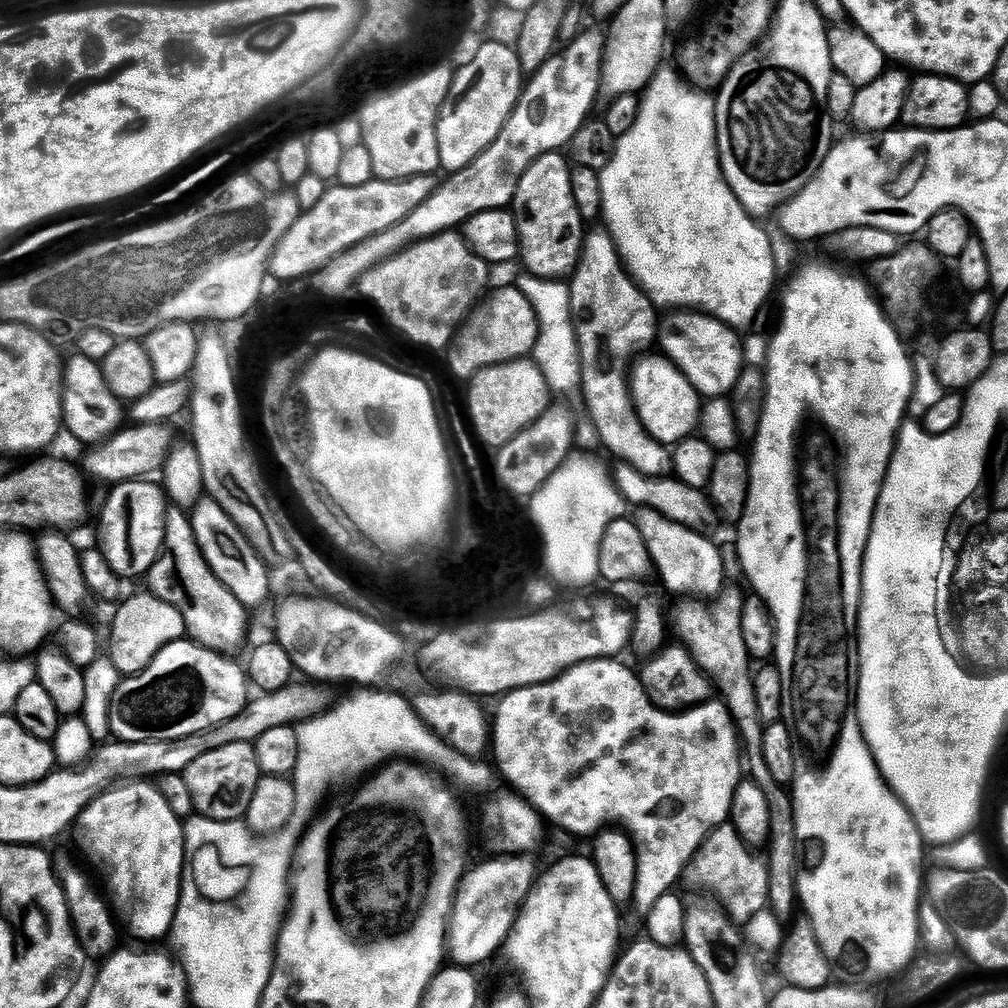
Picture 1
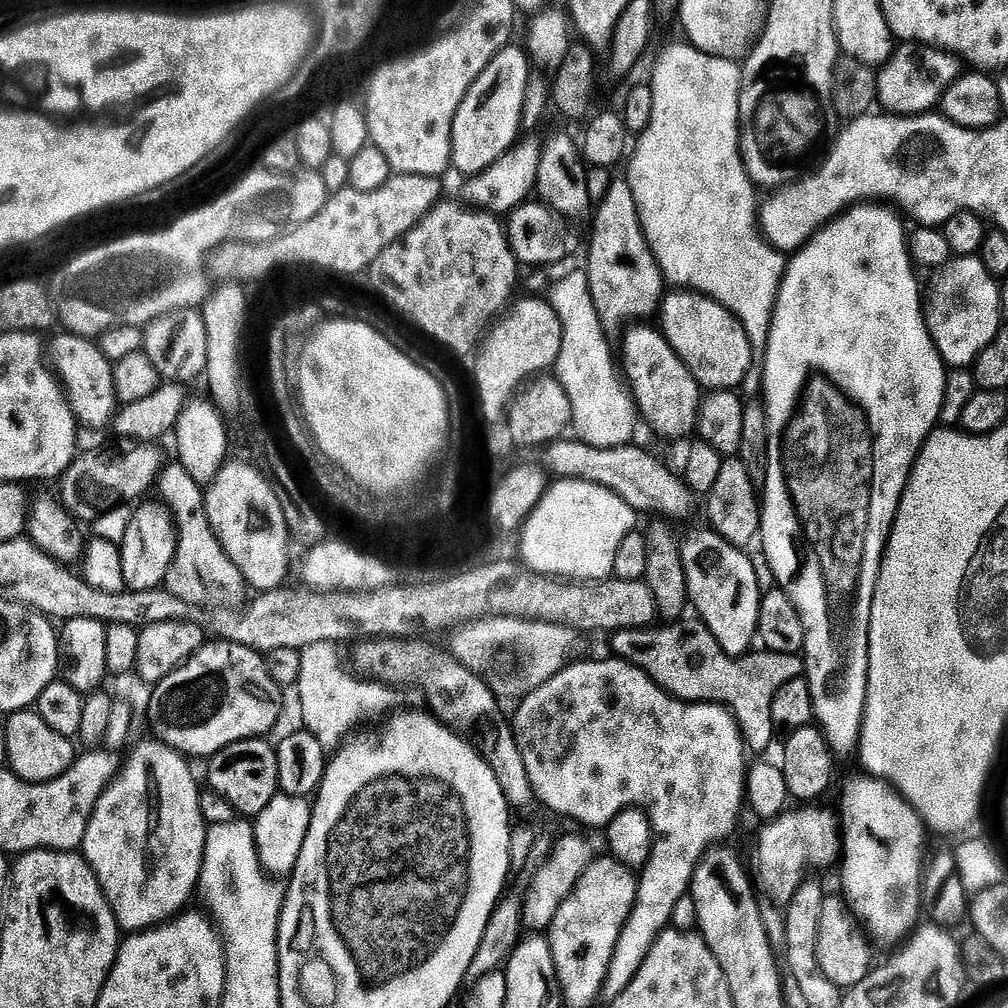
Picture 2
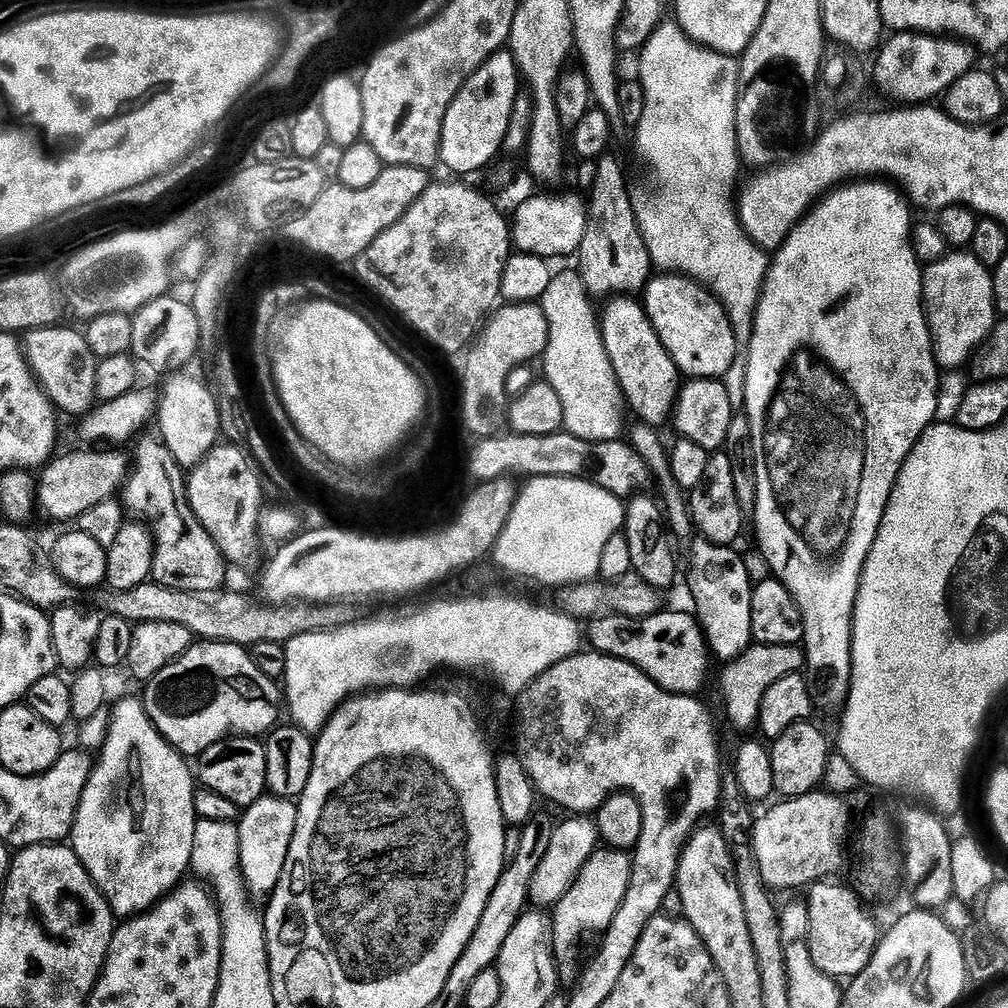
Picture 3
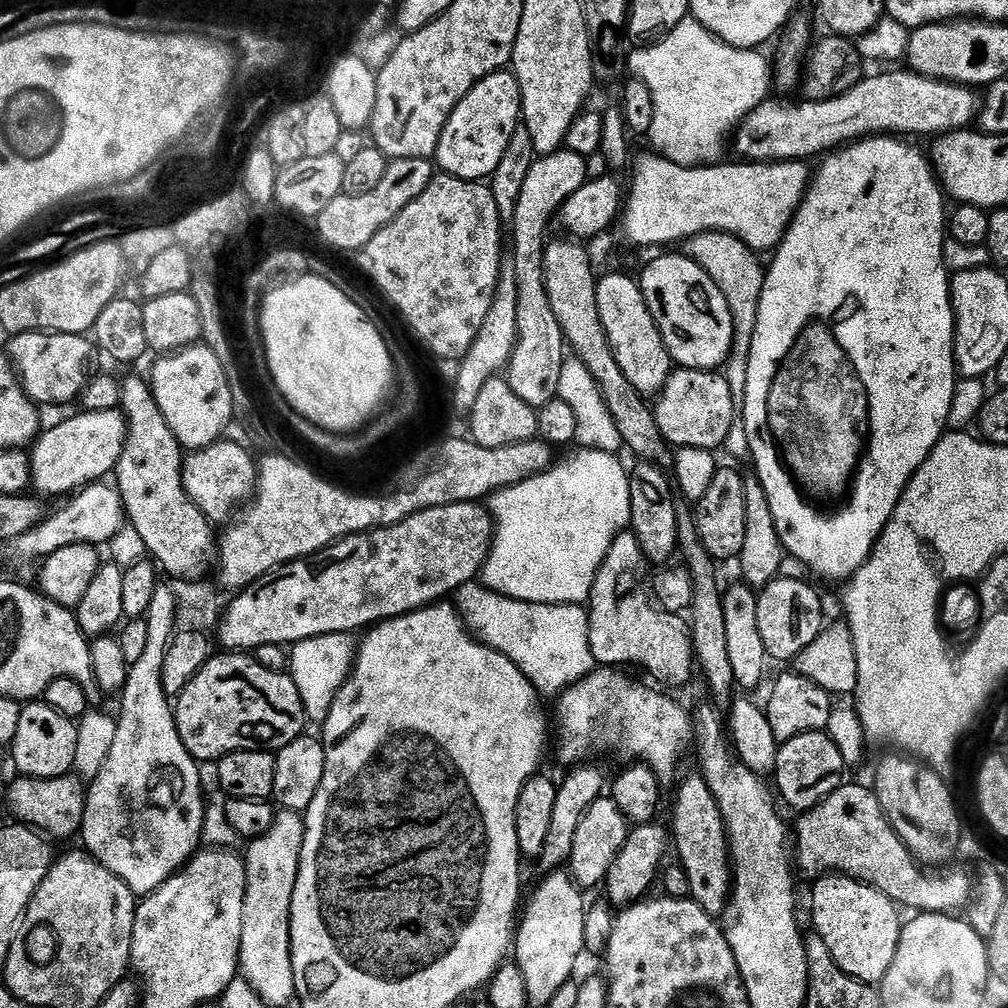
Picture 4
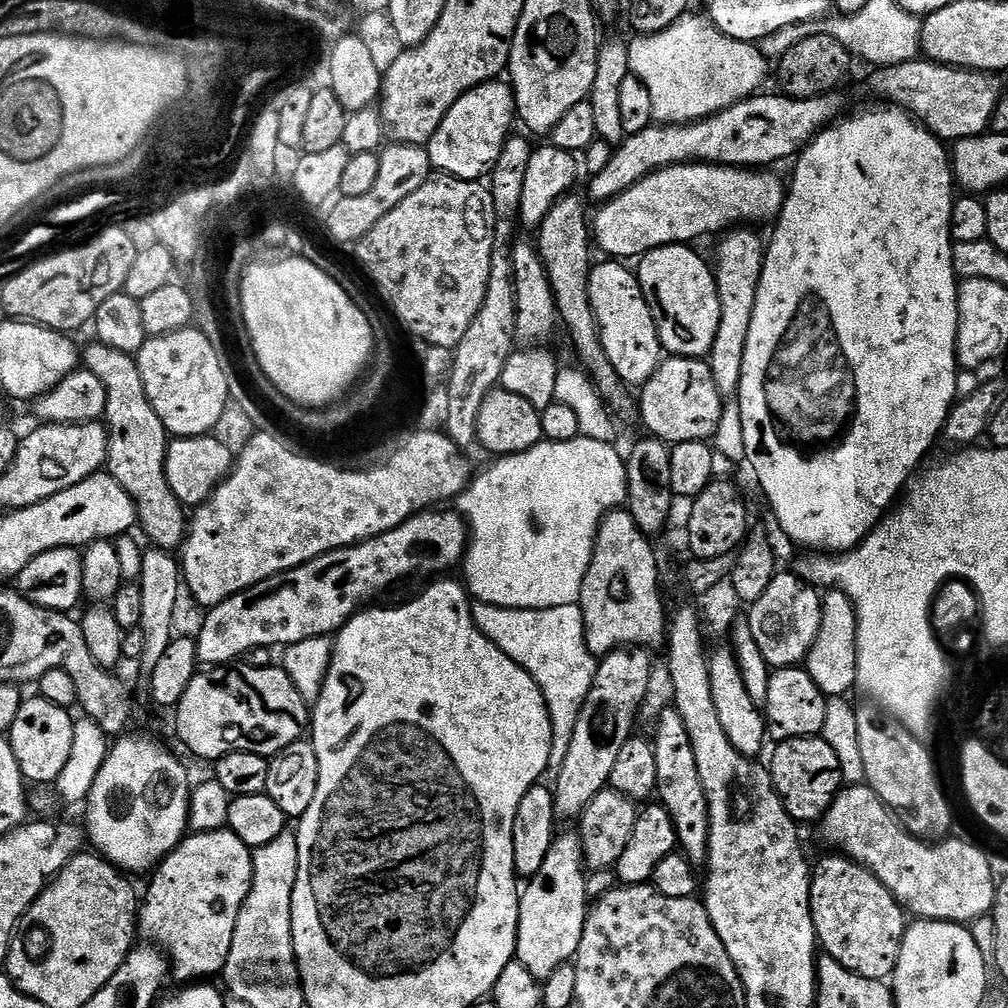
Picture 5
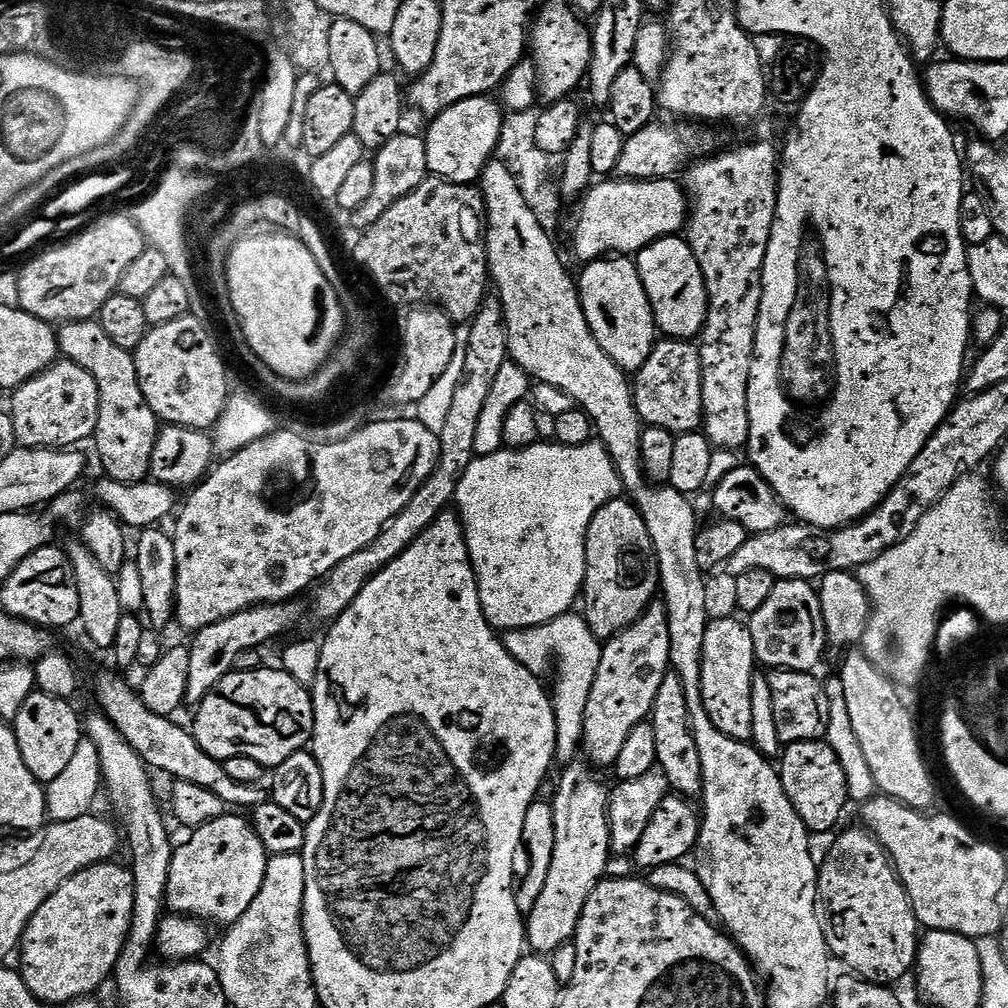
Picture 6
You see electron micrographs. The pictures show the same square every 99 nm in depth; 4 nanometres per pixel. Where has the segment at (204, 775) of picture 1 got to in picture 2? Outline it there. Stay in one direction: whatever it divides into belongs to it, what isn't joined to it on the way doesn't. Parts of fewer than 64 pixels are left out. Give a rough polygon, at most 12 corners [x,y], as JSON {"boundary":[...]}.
{"boundary":[[264,738],[234,742],[207,761],[207,787],[237,817],[278,795]]}

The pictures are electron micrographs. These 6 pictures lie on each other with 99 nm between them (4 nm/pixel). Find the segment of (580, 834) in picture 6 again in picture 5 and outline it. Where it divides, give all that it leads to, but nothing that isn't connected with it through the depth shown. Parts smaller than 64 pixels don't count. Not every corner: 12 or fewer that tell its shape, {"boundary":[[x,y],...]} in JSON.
{"boundary":[[553,839],[520,898],[515,959],[548,981],[588,920],[584,845]]}

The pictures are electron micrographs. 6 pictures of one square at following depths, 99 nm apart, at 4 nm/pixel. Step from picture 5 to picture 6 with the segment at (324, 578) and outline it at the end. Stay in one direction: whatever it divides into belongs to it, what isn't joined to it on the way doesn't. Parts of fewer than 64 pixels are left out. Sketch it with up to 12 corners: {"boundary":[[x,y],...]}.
{"boundary":[[292,602],[257,604],[199,629],[187,699],[199,702],[242,650],[294,627]]}

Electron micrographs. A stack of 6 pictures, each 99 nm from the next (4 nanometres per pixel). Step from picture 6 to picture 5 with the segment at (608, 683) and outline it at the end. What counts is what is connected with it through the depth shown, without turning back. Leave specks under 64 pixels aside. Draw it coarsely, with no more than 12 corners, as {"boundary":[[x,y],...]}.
{"boundary":[[649,649],[597,663],[555,777],[558,816],[609,785],[652,684]]}

